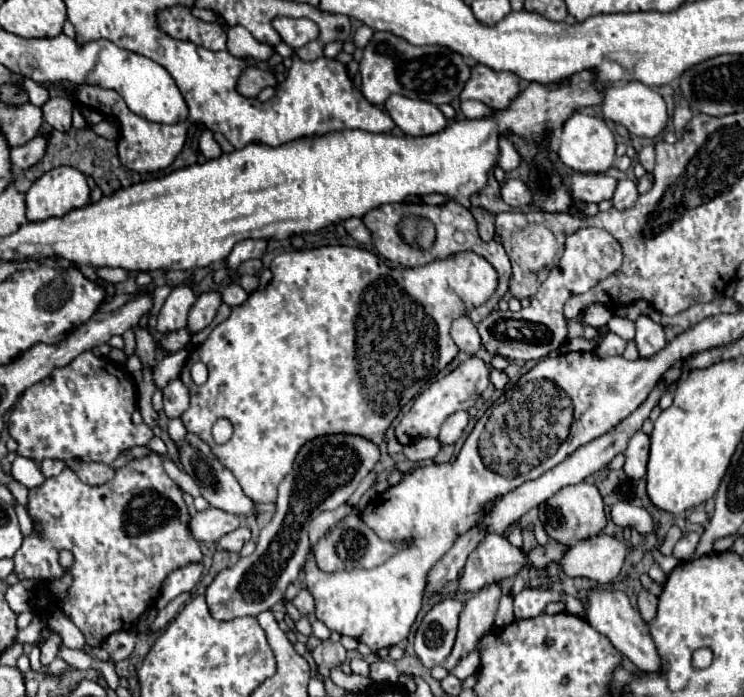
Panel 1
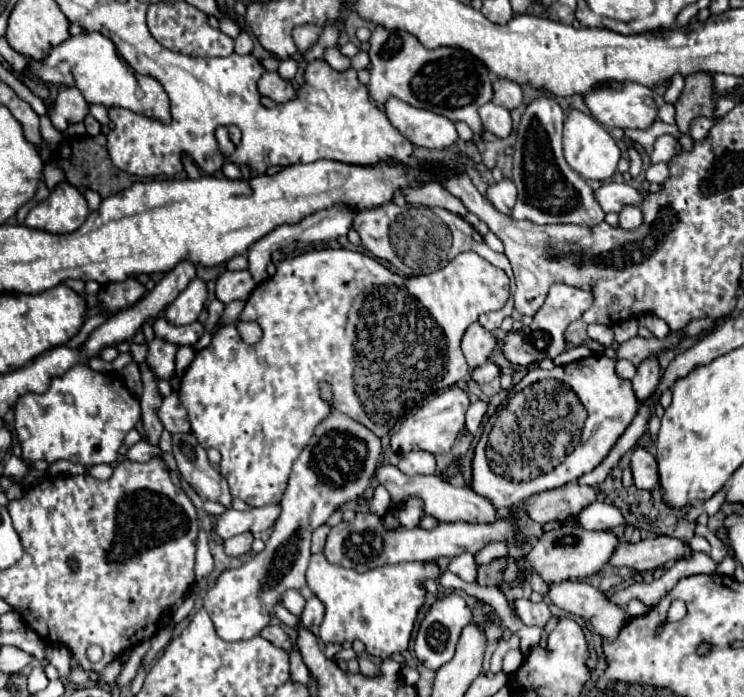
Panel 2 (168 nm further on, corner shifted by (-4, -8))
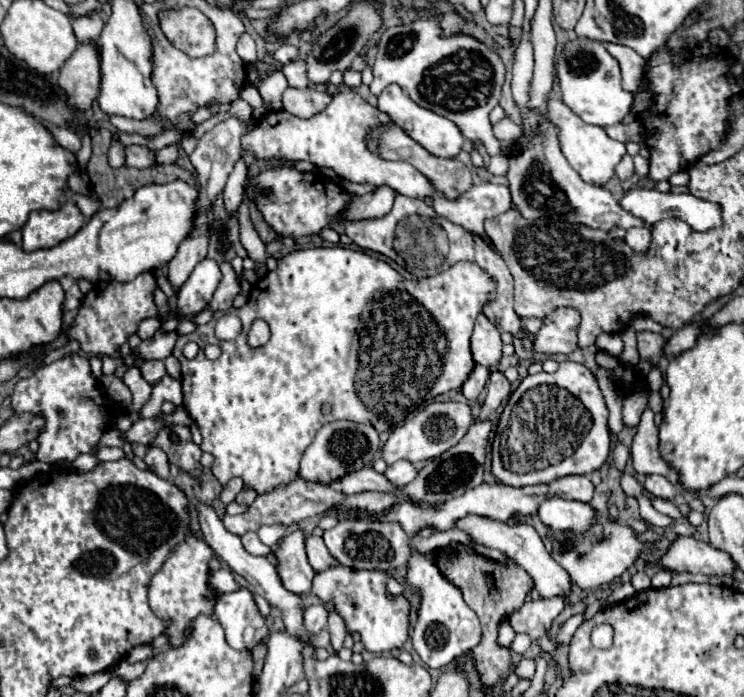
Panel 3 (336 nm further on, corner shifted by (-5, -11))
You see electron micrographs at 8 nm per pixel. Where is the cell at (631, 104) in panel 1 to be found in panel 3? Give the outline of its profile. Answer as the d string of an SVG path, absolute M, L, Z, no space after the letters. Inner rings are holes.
M574 38L558 50L554 66L564 104L584 122L604 128L620 124L622 118L632 110L634 96L622 90L618 62L608 54L602 42L590 38Z

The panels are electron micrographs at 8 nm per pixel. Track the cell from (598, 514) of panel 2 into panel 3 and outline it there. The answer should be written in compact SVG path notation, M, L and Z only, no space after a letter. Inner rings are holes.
M548 498L540 504L538 518L552 530L586 532L594 524L594 510L576 500Z

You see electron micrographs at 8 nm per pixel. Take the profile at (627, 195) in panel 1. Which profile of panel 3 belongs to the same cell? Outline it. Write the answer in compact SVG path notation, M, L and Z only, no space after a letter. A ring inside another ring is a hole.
M630 228L624 240L632 250L646 254L650 250L650 228Z

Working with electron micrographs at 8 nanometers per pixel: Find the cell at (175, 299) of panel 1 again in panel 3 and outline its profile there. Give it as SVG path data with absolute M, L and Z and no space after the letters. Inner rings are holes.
M204 258L202 262L198 262L196 268L192 270L190 278L178 290L176 318L162 322L162 330L172 332L184 316L202 312L208 306L220 278L222 278L222 274L220 274L220 268L218 268L218 264L214 260Z

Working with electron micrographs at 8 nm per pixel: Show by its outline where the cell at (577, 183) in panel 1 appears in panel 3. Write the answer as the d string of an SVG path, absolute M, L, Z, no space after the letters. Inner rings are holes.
M630 190L628 194L624 194L620 198L620 206L624 210L628 210L630 214L642 218L648 224L654 224L654 222L658 222L662 218L680 218L696 232L706 232L706 230L718 228L722 224L722 212L720 212L718 204L702 200L702 198L696 198L690 192L682 192L682 194L668 192L668 194L662 194L658 190Z

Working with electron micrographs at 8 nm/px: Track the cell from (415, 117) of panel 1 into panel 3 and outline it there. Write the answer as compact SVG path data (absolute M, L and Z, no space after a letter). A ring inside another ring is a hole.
M390 84L388 88L382 90L382 94L378 96L378 110L384 112L384 114L388 114L390 120L396 126L400 126L410 138L414 138L420 146L424 146L434 156L456 158L458 152L462 150L464 136L458 130L458 126L452 120L448 120L448 118L444 118L440 114L434 114L432 110L426 110L426 108L418 106L414 100L410 100L410 96L398 84Z

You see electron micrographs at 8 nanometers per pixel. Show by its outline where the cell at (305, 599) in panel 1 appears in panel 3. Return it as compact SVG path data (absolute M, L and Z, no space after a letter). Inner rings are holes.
M322 604L306 608L306 612L304 612L304 628L306 628L306 632L308 634L320 634L320 630L326 628L326 616L328 616L328 610Z

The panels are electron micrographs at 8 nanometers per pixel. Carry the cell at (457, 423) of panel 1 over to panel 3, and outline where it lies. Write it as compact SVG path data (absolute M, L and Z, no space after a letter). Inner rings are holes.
M492 370L490 372L490 380L488 380L488 396L486 396L486 402L482 406L480 418L482 420L490 418L490 414L496 412L496 408L500 406L500 402L506 400L510 396L510 392L512 392L512 386L506 380L506 376L502 372L498 372L498 370Z

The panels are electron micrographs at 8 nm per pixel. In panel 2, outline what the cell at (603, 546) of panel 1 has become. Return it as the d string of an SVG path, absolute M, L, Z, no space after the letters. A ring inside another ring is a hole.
M661 535L651 539L641 539L639 543L619 543L609 559L609 567L621 569L629 567L633 571L649 571L663 567L673 559L681 559L691 555L691 549L673 537Z

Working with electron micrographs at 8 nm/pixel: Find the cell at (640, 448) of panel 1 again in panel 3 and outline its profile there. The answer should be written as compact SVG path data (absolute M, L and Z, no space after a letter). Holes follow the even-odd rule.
M658 474L646 476L644 488L646 488L652 496L656 496L656 498L666 498L666 500L672 500L672 498L678 494L678 490L676 490L664 476L658 476Z

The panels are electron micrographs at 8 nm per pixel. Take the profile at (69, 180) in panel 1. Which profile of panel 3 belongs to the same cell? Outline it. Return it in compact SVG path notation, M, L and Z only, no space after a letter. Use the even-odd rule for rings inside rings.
M64 202L56 212L32 212L22 228L22 248L26 252L58 246L84 226L84 216L76 204Z

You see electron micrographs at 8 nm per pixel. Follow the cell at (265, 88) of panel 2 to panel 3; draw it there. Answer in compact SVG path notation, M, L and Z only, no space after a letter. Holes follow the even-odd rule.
M286 88L284 96L282 96L282 104L284 110L298 116L298 118L312 118L316 114L320 114L328 104L330 104L332 96L314 88Z

